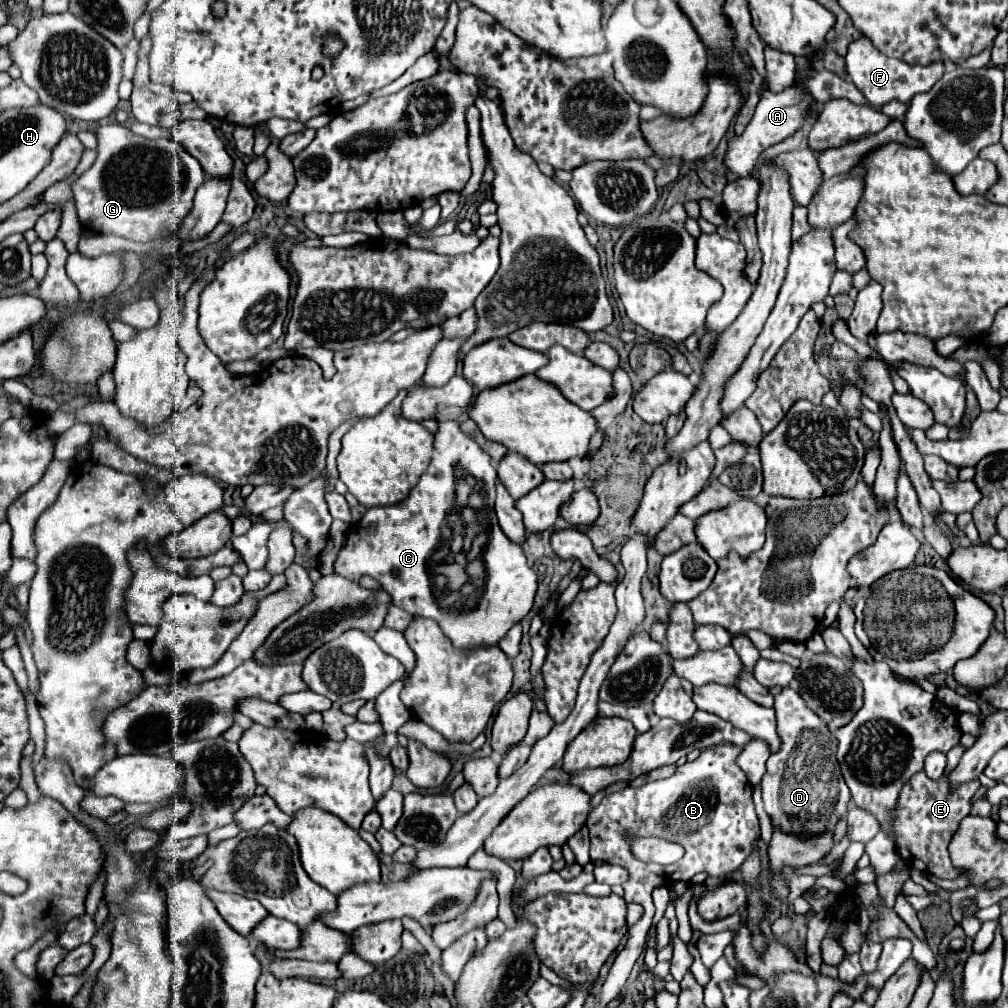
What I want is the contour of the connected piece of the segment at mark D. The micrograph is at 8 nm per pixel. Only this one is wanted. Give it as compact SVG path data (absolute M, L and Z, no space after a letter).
M791 687L775 695L775 713L781 747L767 759L767 773L761 781L765 811L771 815L773 825L781 825L785 831L819 833L835 825L851 801L849 787L843 781L835 757L837 739L825 721Z

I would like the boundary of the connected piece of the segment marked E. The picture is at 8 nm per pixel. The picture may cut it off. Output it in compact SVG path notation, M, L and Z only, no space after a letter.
M919 771L903 785L897 805L895 805L897 813L891 823L893 823L893 835L897 841L895 843L897 853L901 855L907 867L915 867L921 873L929 873L941 879L955 879L961 875L961 869L957 869L949 861L947 847L949 847L953 833L957 831L959 821L970 815L971 799L979 787L981 787L979 779L953 787L949 775L931 779L925 775L925 771Z

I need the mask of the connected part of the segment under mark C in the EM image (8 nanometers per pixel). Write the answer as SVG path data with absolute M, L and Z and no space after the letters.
M455 421L439 423L439 431L435 433L435 449L433 449L433 459L429 463L429 469L421 475L419 483L409 493L407 501L401 501L401 505L391 505L391 507L385 507L385 509L367 509L367 513L361 517L361 521L351 525L351 529L347 533L347 543L339 551L339 557L335 561L335 573L337 575L343 575L343 577L349 577L351 581L359 581L361 575L369 575L369 577L377 579L381 583L381 587L391 593L395 607L401 607L407 613L413 613L415 617L425 617L425 619L437 621L437 625L443 629L443 633L453 641L453 645L457 649L477 649L477 647L499 645L499 641L507 635L507 631L515 623L519 623L531 611L533 597L535 597L535 591L537 591L537 575L529 567L521 545L509 541L505 537L505 533L501 533L501 527L499 527L497 517L493 513L495 485L497 485L497 471L491 465L489 455L483 453L479 449L479 445L471 437L467 437L465 433L461 433L459 423L455 423Z

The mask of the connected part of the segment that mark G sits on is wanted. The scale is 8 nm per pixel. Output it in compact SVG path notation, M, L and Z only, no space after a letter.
M113 123L103 125L97 129L97 159L75 183L73 183L73 195L75 205L79 213L79 221L87 231L99 231L99 233L113 233L131 241L151 241L159 237L165 227L175 227L183 221L183 217L193 207L193 197L199 185L205 183L203 167L191 157L175 139L145 139L141 135L131 133L131 129Z

